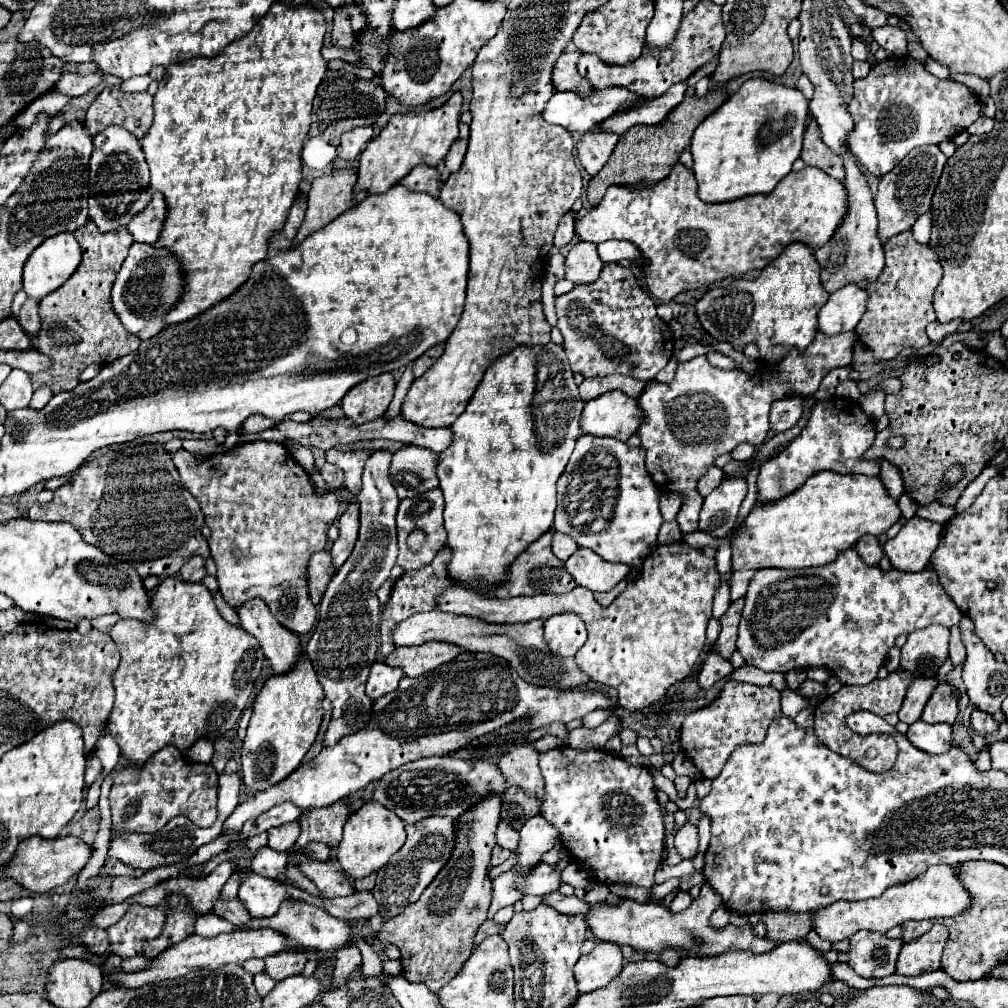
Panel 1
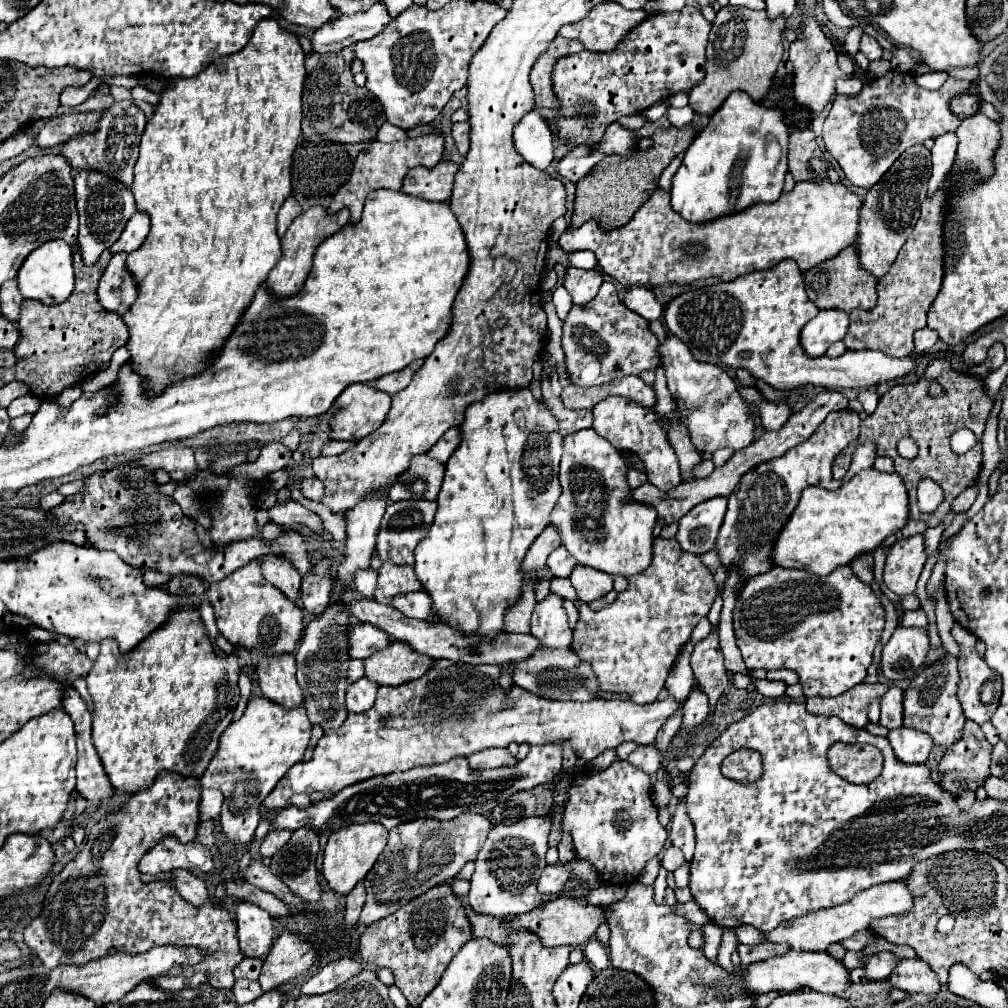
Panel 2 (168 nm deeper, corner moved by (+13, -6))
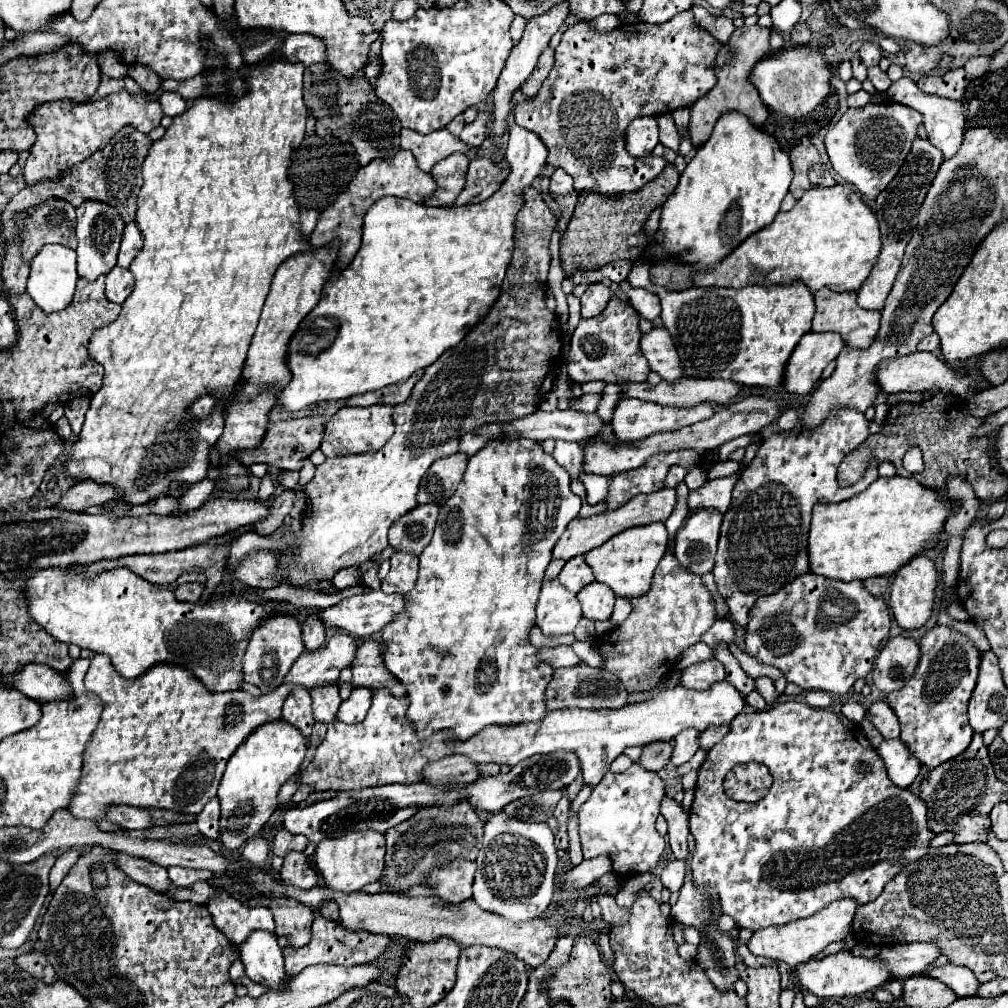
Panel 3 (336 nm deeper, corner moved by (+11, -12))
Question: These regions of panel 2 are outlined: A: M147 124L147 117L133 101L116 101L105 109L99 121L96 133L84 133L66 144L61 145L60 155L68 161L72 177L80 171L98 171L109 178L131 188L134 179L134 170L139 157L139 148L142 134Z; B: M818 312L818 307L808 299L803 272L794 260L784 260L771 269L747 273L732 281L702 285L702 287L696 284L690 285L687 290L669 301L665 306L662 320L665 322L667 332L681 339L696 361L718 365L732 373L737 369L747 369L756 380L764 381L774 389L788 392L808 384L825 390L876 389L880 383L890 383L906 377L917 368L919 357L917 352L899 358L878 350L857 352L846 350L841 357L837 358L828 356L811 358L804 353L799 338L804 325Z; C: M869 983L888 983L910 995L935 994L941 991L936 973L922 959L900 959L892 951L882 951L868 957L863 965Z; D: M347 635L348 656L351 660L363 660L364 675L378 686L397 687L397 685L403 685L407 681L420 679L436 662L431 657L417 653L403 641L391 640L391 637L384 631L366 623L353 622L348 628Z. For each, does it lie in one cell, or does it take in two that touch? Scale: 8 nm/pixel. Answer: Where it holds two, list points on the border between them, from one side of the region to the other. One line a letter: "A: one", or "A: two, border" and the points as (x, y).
A: one
B: one
C: two, border (901, 959), (895, 965), (886, 981)
D: two, border (391, 640), (383, 649), (376, 650), (363, 660)

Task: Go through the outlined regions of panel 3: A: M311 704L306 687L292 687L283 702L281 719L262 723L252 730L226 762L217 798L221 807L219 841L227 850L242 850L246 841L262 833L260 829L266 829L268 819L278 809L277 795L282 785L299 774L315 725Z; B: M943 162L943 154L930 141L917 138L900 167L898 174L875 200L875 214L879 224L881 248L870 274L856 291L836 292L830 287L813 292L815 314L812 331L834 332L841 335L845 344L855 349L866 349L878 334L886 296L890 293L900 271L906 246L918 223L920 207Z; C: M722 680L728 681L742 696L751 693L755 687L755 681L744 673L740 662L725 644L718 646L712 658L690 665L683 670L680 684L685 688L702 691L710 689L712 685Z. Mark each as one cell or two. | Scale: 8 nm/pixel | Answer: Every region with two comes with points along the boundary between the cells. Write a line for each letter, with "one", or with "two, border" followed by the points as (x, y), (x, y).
A: two, border (281, 718), (293, 724), (308, 739)
B: two, border (856, 291), (856, 300), (863, 308), (879, 309), (881, 311)
C: two, border (712, 656), (715, 656), (723, 664), (725, 679)

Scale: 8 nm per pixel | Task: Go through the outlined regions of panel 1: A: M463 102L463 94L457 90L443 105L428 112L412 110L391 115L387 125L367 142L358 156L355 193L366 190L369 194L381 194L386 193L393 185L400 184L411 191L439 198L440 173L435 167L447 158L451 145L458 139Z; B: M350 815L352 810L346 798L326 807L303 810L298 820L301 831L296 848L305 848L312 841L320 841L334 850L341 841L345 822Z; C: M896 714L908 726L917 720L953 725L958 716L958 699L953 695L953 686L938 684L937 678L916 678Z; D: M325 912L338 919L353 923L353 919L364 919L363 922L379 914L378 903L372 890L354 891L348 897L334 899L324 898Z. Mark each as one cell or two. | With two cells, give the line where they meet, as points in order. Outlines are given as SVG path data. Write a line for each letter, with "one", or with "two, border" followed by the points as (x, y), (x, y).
A: two, border (434, 167), (418, 164), (398, 183)
B: one
C: two, border (938, 684), (931, 692), (926, 705), (922, 709), (921, 719)
D: one

